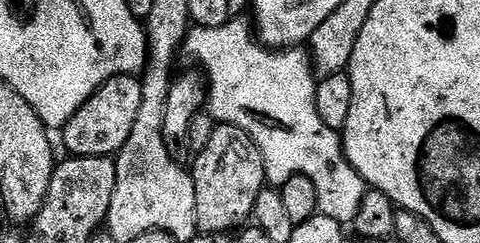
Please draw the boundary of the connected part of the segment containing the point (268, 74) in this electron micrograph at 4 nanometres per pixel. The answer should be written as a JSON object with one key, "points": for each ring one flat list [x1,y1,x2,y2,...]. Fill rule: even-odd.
{"points":[[239,17,219,27,191,26,186,32,184,51,191,55,199,68,206,67,204,78,208,84,208,111,219,124,230,123,244,129,260,149,264,173,269,186,280,189,292,177,303,175,316,185,318,210,343,225,353,224,360,213,360,201,368,190,366,183,352,169,342,148,342,136,328,129,316,113,316,72,309,54,302,49,267,49,258,42,256,32,245,18]]}

